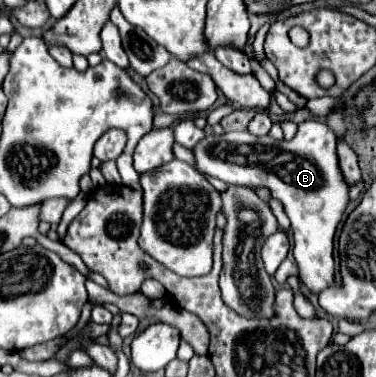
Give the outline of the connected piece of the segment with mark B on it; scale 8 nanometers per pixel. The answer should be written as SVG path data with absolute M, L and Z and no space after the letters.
M306 119L298 125L298 133L292 139L270 139L266 137L256 137L248 131L230 131L222 135L206 135L196 147L196 163L198 169L218 177L224 183L236 183L236 185L246 185L252 189L266 187L270 191L270 199L278 199L284 205L284 213L288 215L292 223L292 233L294 233L294 259L300 269L300 281L312 291L320 293L328 285L332 285L334 279L334 259L332 259L332 239L336 233L336 225L342 221L342 215L350 203L350 185L344 181L344 175L340 171L340 161L336 155L336 145L338 137L336 133L322 121L316 119Z

